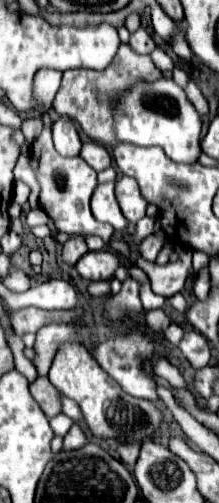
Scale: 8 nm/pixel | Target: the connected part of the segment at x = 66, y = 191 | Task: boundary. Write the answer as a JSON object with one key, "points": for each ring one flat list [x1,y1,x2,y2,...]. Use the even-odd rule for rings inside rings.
{"points":[[43,128,41,134,35,138,35,142,31,144,29,158,31,158,31,168,39,182,39,206,53,220,55,228,67,234,95,234,101,236,105,242,109,242,115,230,111,228,111,224,103,224,95,220,89,208,89,198,93,194,93,188,97,186,97,172,89,168,89,164,85,164,85,160,81,160,79,156,67,158,57,154,51,142,49,128]]}

